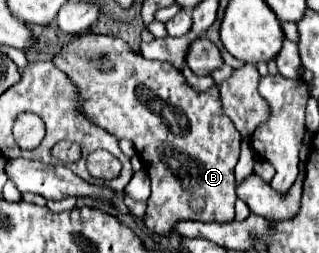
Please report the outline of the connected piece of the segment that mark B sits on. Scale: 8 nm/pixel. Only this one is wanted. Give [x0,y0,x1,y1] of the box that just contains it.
[54,35,240,237]

